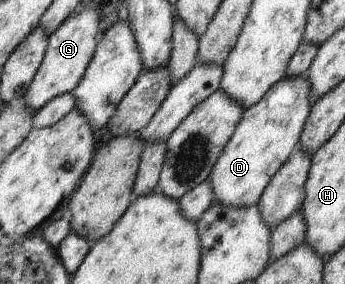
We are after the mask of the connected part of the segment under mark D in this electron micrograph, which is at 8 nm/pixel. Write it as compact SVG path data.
M303 75L295 78L285 76L278 83L275 83L255 106L244 111L240 123L236 126L230 141L224 147L222 155L214 164L207 180L212 188L214 204L218 203L222 206L235 208L257 205L272 176L280 171L280 168L290 159L290 156L298 147L303 125L311 110L309 91L309 81Z

